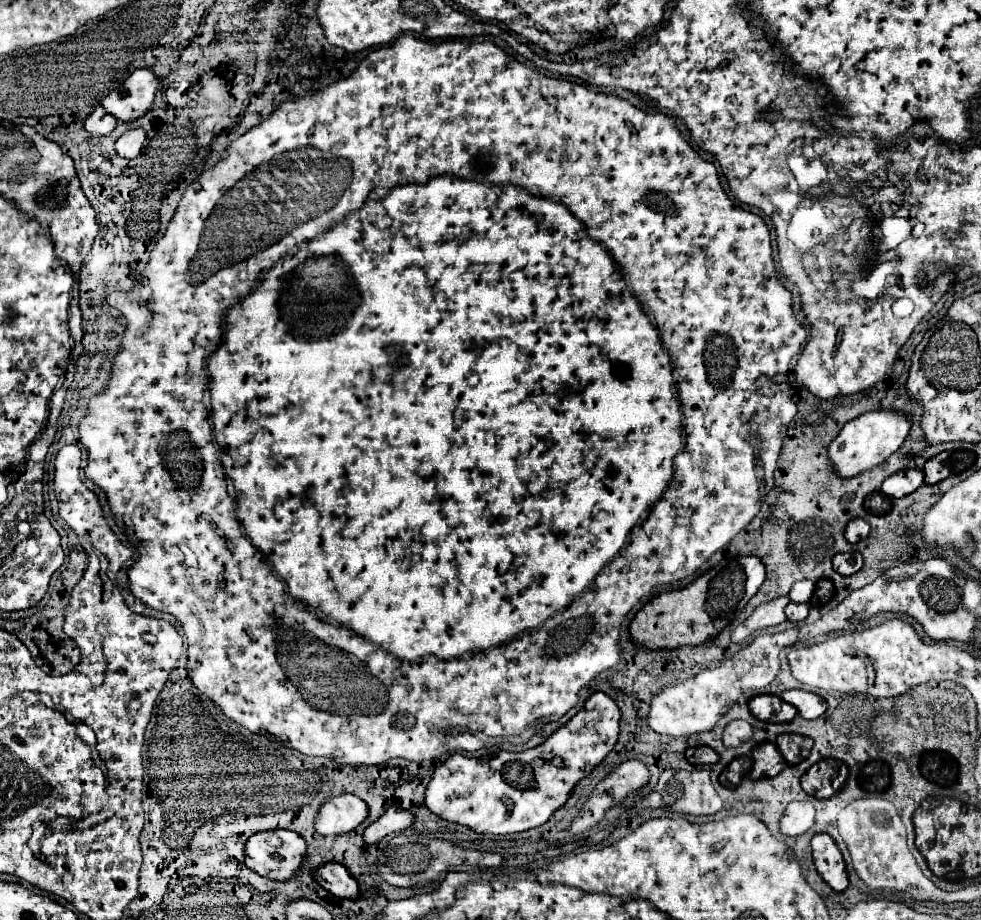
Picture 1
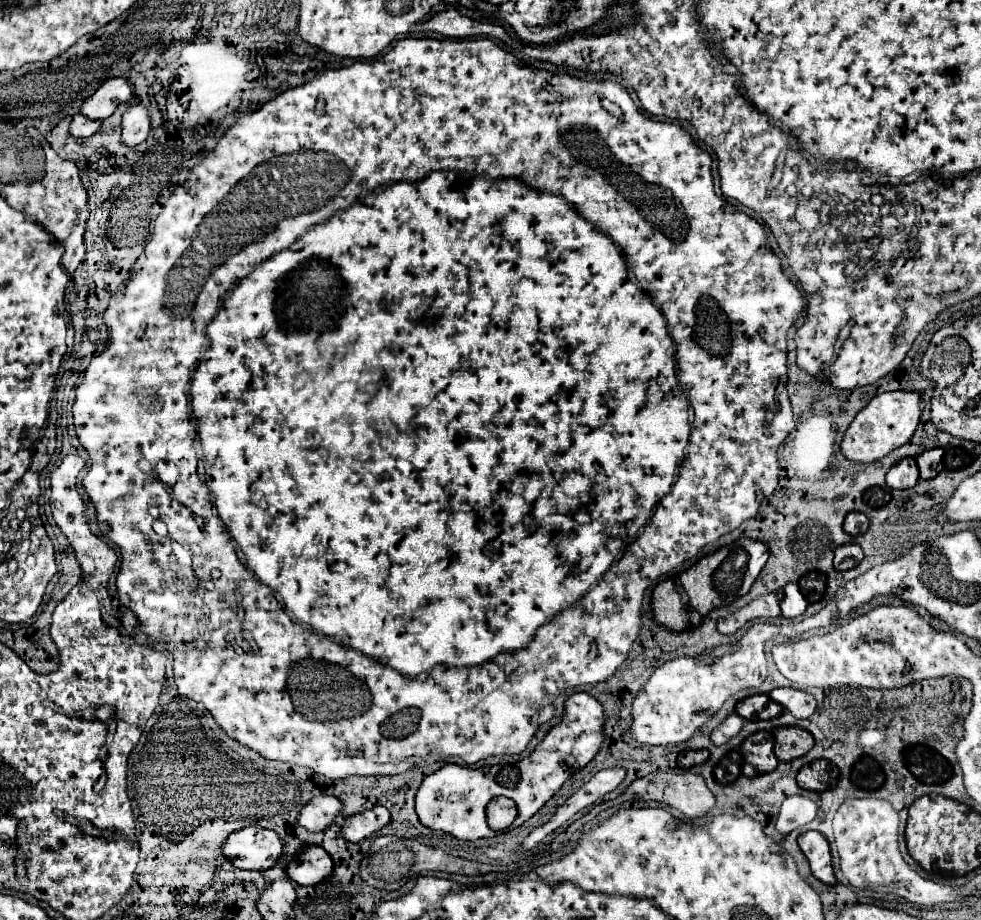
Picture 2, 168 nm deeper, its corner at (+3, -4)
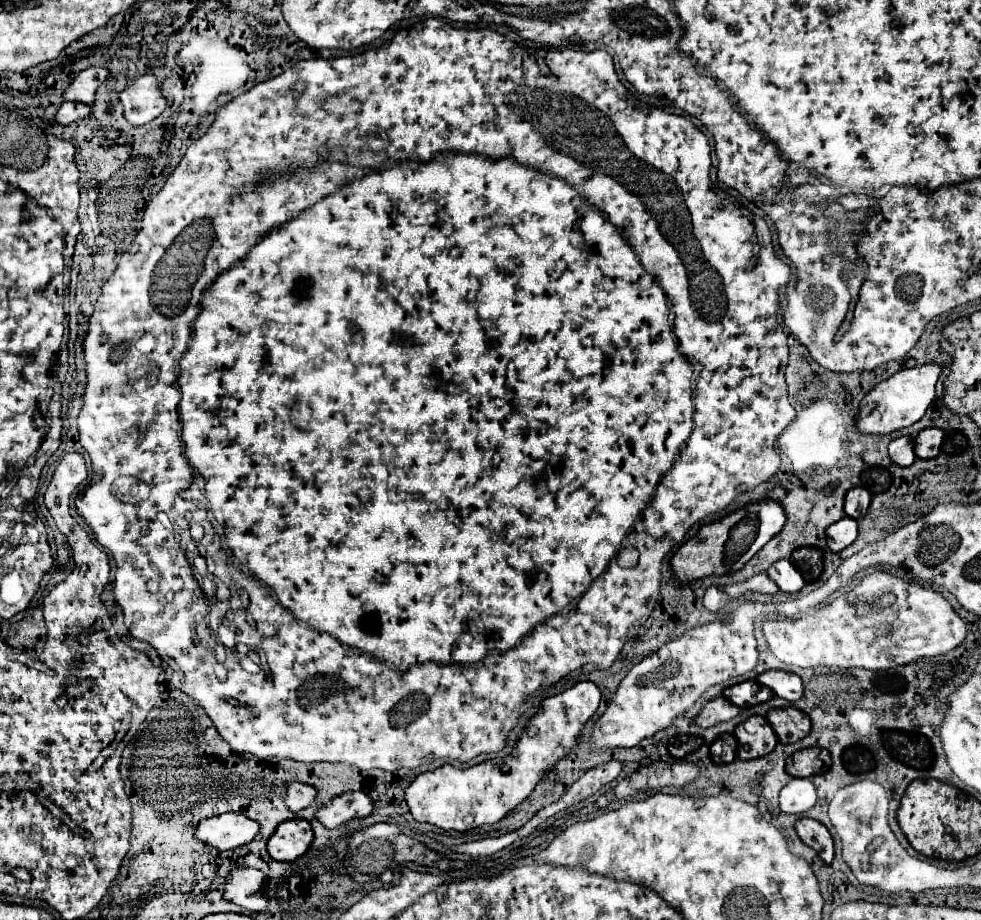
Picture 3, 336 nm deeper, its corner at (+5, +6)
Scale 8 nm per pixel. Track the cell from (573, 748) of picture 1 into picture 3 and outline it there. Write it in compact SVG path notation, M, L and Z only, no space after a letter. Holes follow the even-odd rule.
M578 682L576 686L546 698L544 708L530 720L522 732L512 754L480 762L470 768L454 768L444 764L432 772L418 774L406 788L406 802L418 822L436 824L444 830L466 832L484 824L500 822L524 798L530 796L534 786L578 744L584 724L592 718L600 704L600 690L592 682Z

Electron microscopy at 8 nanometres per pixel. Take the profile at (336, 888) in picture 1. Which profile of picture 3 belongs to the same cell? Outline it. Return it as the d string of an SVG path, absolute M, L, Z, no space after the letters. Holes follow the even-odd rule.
M288 820L278 826L276 834L268 840L268 854L276 862L294 862L304 856L314 840L310 822Z

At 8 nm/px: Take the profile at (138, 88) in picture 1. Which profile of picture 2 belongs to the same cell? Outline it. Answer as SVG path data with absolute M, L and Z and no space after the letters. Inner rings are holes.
M108 78L98 86L98 90L90 98L84 100L80 110L90 120L104 120L112 116L118 104L128 102L132 98L134 98L134 90L124 78Z

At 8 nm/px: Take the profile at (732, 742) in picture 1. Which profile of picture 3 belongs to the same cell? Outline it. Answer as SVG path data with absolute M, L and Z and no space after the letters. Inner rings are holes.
M718 696L702 708L702 712L696 716L696 724L702 728L710 728L720 722L732 720L734 716L738 716L738 708L730 704L730 700L726 700L724 696Z

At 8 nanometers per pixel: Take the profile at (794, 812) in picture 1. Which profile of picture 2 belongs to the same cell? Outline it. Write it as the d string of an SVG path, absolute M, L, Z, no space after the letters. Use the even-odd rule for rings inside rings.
M790 796L780 808L776 830L780 834L788 834L808 822L812 822L816 816L816 802L812 802L806 796Z

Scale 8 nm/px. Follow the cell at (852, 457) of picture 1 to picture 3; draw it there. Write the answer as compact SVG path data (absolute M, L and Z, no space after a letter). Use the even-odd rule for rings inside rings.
M924 364L918 368L906 368L890 376L888 380L880 382L874 386L864 400L860 402L860 414L856 416L856 428L862 434L892 434L896 430L902 430L906 426L912 426L918 422L930 402L934 400L934 386L940 376L940 366L938 364ZM866 408L870 410L866 412Z

